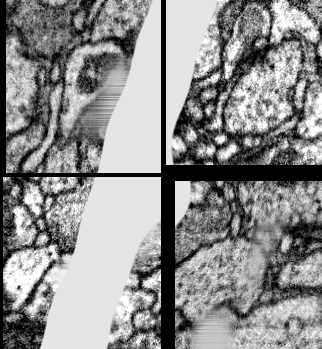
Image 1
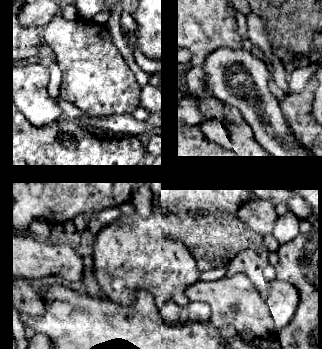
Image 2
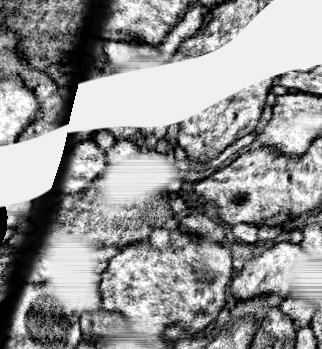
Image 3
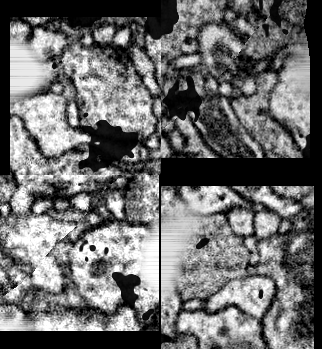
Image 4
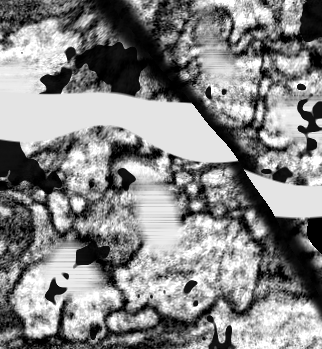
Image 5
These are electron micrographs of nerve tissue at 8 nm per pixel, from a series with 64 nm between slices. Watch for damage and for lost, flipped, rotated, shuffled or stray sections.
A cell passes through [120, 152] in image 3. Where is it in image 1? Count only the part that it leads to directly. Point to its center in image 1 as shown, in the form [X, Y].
[206, 149]

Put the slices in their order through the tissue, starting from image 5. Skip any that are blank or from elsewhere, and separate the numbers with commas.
5, 1, 2, 4, 3

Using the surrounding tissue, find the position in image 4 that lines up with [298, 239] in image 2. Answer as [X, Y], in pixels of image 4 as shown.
[275, 235]

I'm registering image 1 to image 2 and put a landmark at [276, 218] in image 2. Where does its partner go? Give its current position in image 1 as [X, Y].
[40, 187]

